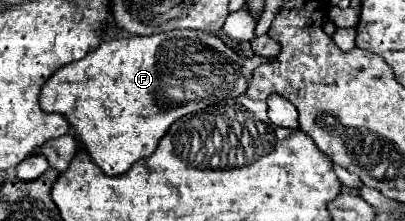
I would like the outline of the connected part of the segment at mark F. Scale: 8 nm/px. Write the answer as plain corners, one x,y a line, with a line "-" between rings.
176,29
146,37
134,35
104,39
96,49
88,51
86,57
60,67
44,83
40,105
44,111
62,113
68,119
68,123
74,127
74,137
86,147
92,161
106,175
120,175
138,159
150,157
158,141
176,119
194,111
202,111
228,97
244,95
254,67
270,60
271,58
258,55
248,59
240,57
220,37
192,29

